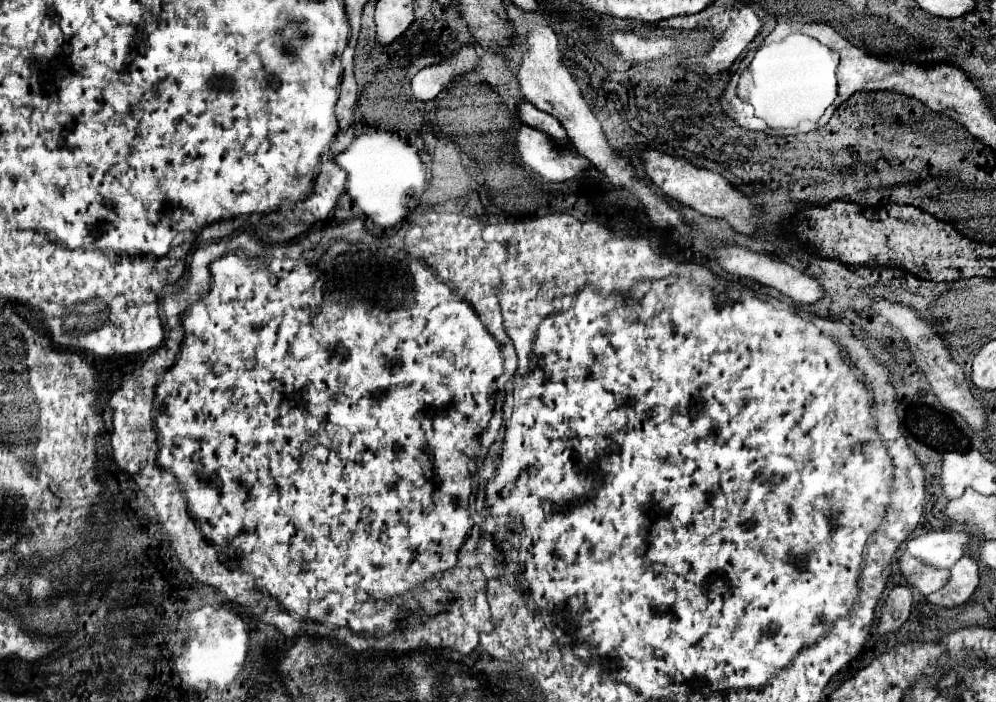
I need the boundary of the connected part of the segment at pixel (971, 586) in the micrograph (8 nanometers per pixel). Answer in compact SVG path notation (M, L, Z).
M964 555L952 569L950 569L950 581L940 591L928 595L930 603L942 605L942 607L956 607L968 601L968 597L974 593L980 581L978 563L972 555Z

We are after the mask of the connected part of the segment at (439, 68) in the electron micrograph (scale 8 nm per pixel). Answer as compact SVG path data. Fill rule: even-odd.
M464 45L456 53L452 53L448 59L440 61L438 65L422 69L412 79L414 97L420 101L434 99L452 81L476 71L478 65L480 65L480 57L478 57L476 49L472 45Z

